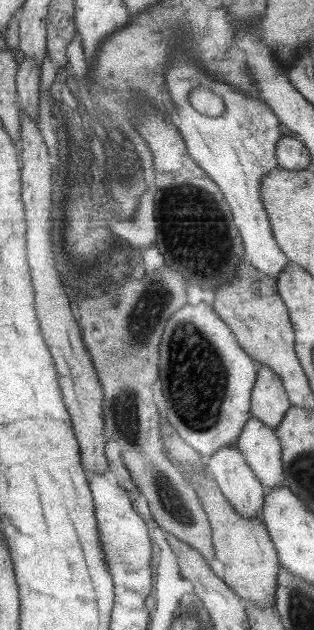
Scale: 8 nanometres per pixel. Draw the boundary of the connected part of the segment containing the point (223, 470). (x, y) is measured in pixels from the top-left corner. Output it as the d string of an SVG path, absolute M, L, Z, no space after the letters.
M225 445L206 458L206 469L217 481L221 493L231 503L231 507L245 519L260 519L265 499L265 488L249 465L237 445Z

